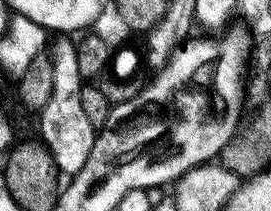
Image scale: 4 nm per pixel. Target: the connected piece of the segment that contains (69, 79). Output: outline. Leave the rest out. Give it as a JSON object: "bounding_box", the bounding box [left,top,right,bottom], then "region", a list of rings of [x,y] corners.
{"bounding_box":[40,36,96,176],"region":[[[62,36],[54,46],[52,61],[54,64],[54,91],[48,104],[40,112],[42,118],[41,141],[46,145],[58,166],[58,173],[62,176],[73,176],[84,168],[88,160],[88,152],[92,152],[92,144],[96,137],[96,128],[89,122],[84,113],[84,104],[80,104],[78,97],[84,85],[80,76],[80,68],[76,68],[76,45],[69,42],[69,37]]]}

